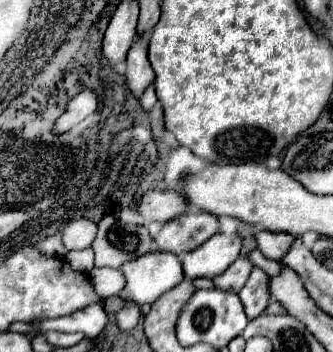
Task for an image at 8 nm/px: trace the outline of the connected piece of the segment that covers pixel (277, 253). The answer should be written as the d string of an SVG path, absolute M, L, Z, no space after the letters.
M259 231L257 235L257 247L261 249L261 253L269 259L275 259L275 261L281 261L285 257L285 253L291 249L293 241L297 237L293 235L287 235L287 233L273 233L273 231Z

